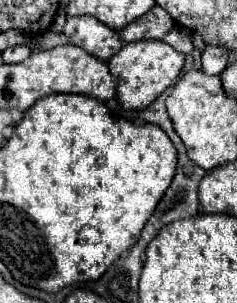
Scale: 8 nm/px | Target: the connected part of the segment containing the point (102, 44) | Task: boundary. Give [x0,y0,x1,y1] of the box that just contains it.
[65,16,123,60]

